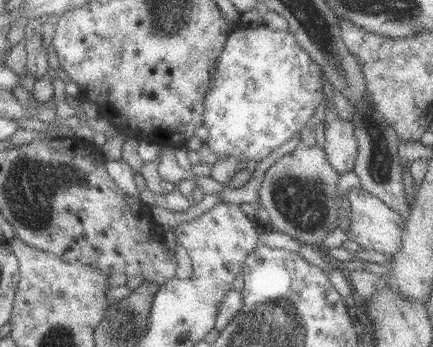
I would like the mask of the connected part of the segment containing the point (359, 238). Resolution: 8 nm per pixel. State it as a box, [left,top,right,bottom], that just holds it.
[344,186,406,257]

